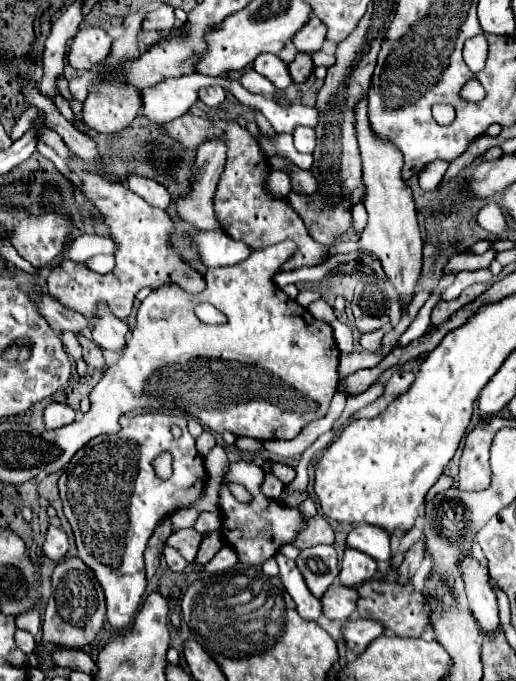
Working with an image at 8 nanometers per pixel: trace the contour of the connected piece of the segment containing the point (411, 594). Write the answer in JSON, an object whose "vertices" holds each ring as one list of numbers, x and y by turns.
{"vertices":[[367,580,363,582,359,588,359,600,357,600,357,612,361,618,371,618,371,620,379,620,387,634,395,634,395,636,403,636,403,638,419,638,423,634,423,630,429,626,429,616,431,616,431,608,427,606,427,596,419,590,413,588,411,582,407,584,399,584,395,582,387,582,387,580]]}

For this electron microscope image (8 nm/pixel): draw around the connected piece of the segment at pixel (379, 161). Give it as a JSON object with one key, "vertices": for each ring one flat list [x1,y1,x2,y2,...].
{"vertices":[[367,98,359,100,357,104,357,140,361,148,361,160,363,160,363,182,367,188,365,208,369,214,367,228,363,236,357,242,355,250,371,250,381,260,381,266,391,280,401,308,407,308,415,296,415,284,421,274,423,264,423,238,417,222,417,212,411,196,411,188,401,178,403,168,403,156,401,152,387,140,381,140,371,132,371,126,367,124]]}

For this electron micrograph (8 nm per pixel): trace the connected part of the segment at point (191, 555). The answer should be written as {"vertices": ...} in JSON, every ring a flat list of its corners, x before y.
{"vertices":[[185,528,185,530,177,530,169,536,167,544,173,546,175,550,179,550,179,554,187,560,187,562,193,562,195,560,195,554,203,542,205,534,197,532,195,528]]}

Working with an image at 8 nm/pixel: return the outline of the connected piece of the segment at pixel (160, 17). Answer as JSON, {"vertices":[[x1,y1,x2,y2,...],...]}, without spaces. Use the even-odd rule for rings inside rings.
{"vertices":[[167,4,151,10,143,20,145,30,167,30,167,28,173,28,173,26,175,26,173,6,167,6]]}

